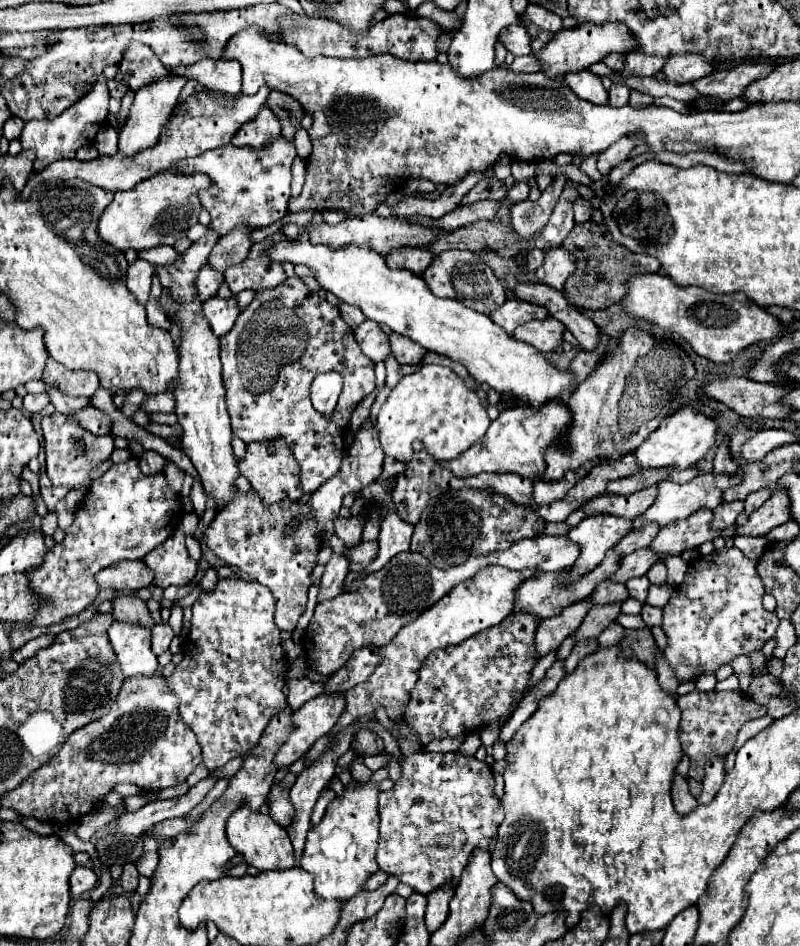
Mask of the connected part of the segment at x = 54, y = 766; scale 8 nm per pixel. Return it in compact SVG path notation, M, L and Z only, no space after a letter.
M127 678L105 718L71 734L59 754L37 768L17 790L5 794L1 802L19 816L31 816L59 828L95 810L119 782L145 786L145 790L169 788L183 784L199 762L197 738L181 722L177 696L165 686L165 678Z

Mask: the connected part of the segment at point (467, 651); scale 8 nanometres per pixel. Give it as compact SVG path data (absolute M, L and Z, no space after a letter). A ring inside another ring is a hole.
M513 614L513 618L507 618L501 622L501 626L493 626L469 640L465 640L461 646L449 646L445 650L435 650L429 654L429 658L423 662L419 670L417 686L413 688L413 700L409 702L409 710L405 712L405 724L413 728L413 732L429 744L435 738L451 738L461 736L477 730L477 722L485 722L485 726L491 720L501 720L511 714L511 708L517 704L519 696L529 684L531 670L535 662L529 662L529 650L533 648L533 630L537 630L537 620L529 618L529 614Z

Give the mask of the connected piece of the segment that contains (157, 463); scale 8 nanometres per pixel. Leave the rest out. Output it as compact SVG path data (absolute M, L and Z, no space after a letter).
M151 450L145 452L145 454L139 458L139 468L141 468L141 472L147 474L147 476L153 476L153 474L163 472L165 466L167 466L167 458L163 458L161 454L151 452Z

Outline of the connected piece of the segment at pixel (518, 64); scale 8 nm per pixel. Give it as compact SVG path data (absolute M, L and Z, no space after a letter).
M533 54L525 56L525 58L515 58L513 64L501 64L501 68L505 70L513 70L513 72L537 72L537 58L533 58Z

